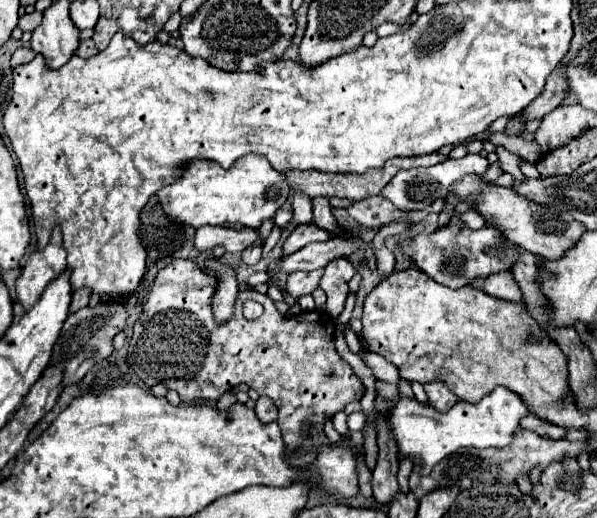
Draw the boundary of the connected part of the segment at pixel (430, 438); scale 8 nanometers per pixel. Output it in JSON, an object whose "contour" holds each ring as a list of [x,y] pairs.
{"contour":[[[499,386],[477,404],[459,400],[447,414],[437,412],[429,404],[419,404],[415,398],[399,398],[391,406],[389,422],[399,442],[399,456],[407,456],[413,462],[423,462],[421,474],[429,474],[447,454],[459,448],[503,448],[513,440],[513,432],[519,428],[519,420],[529,414],[523,400],[511,390]]]}

